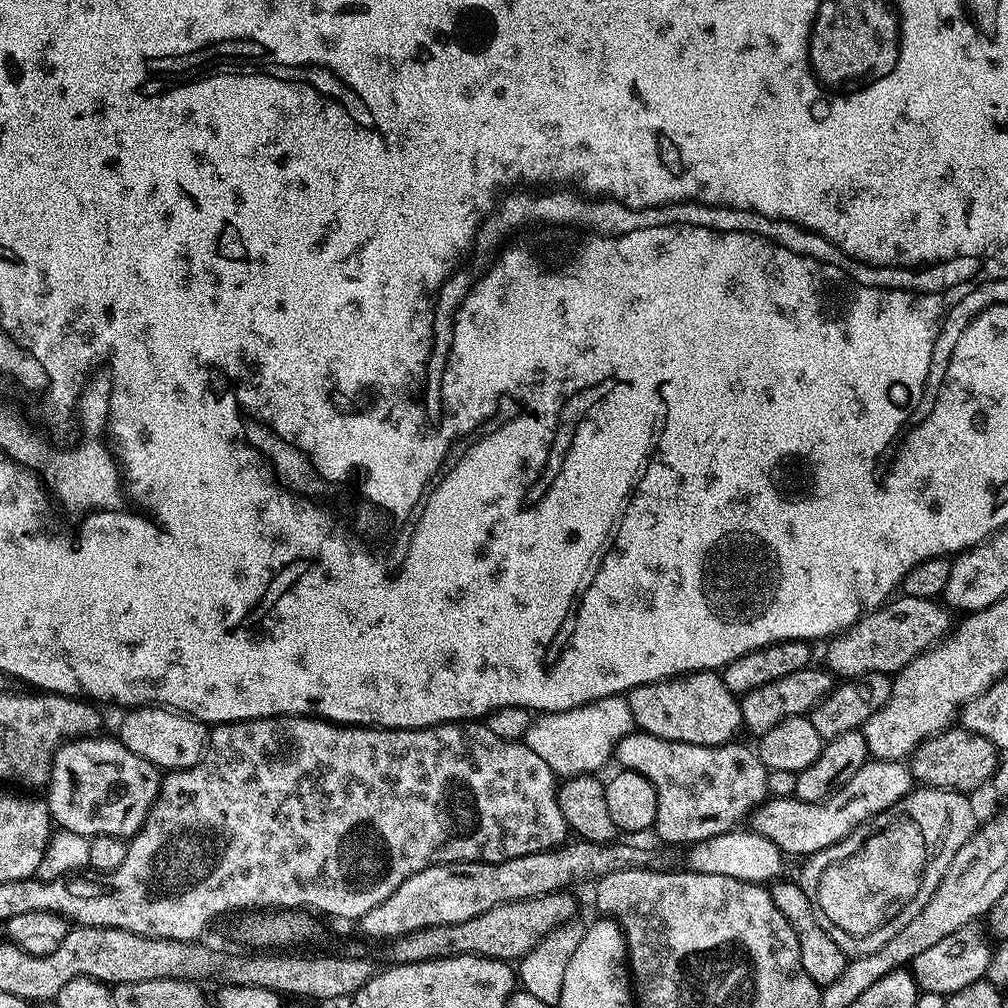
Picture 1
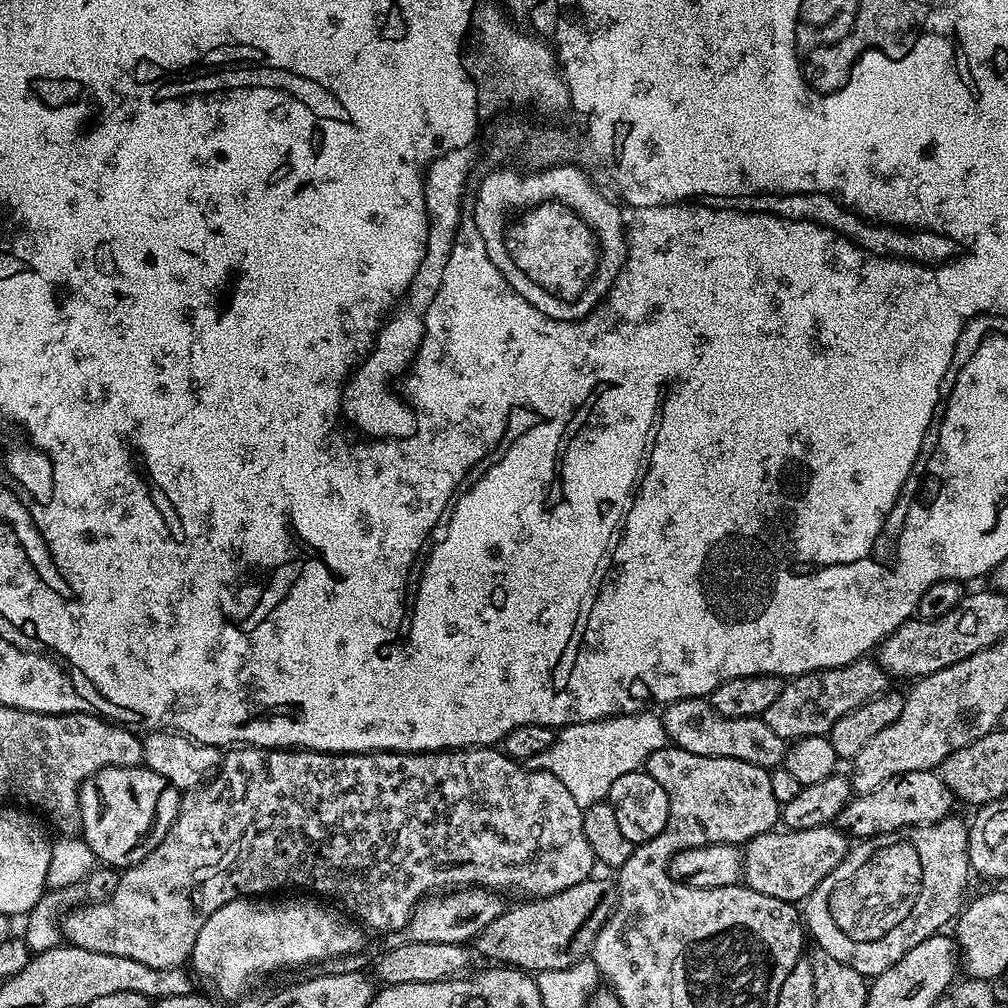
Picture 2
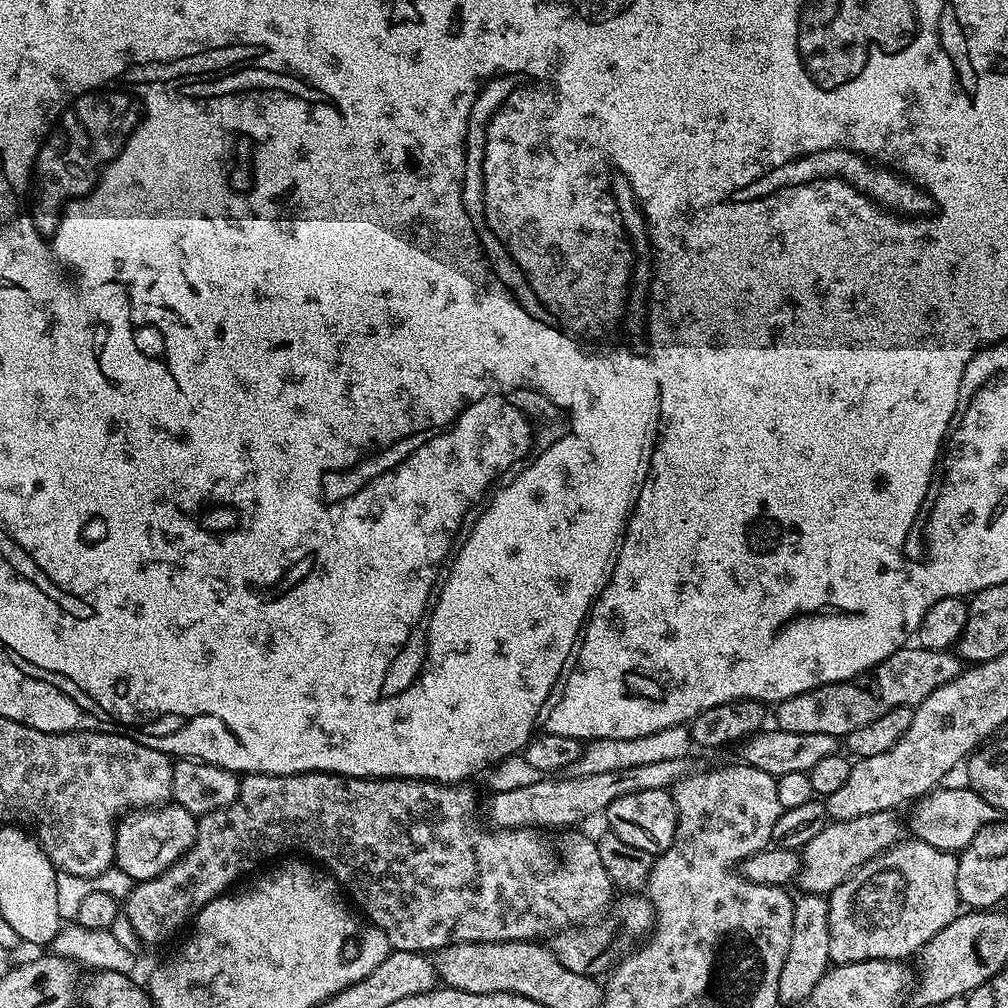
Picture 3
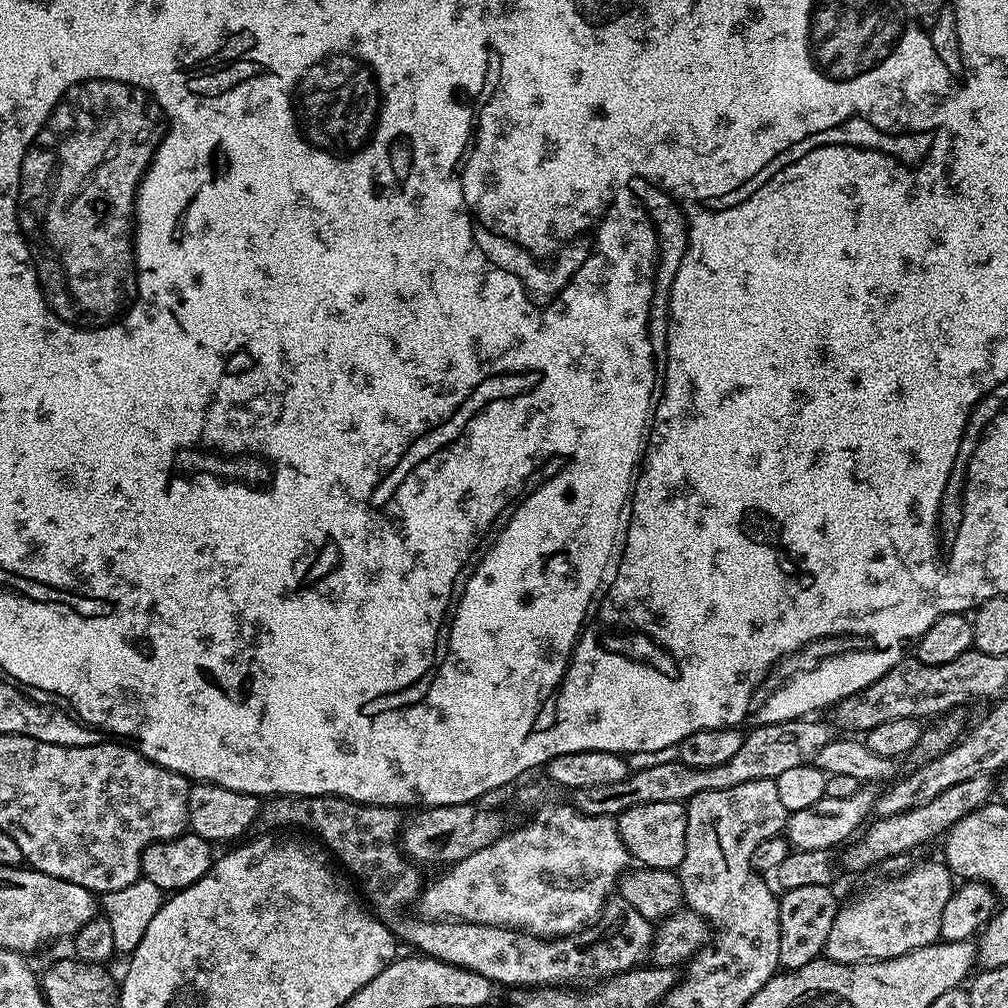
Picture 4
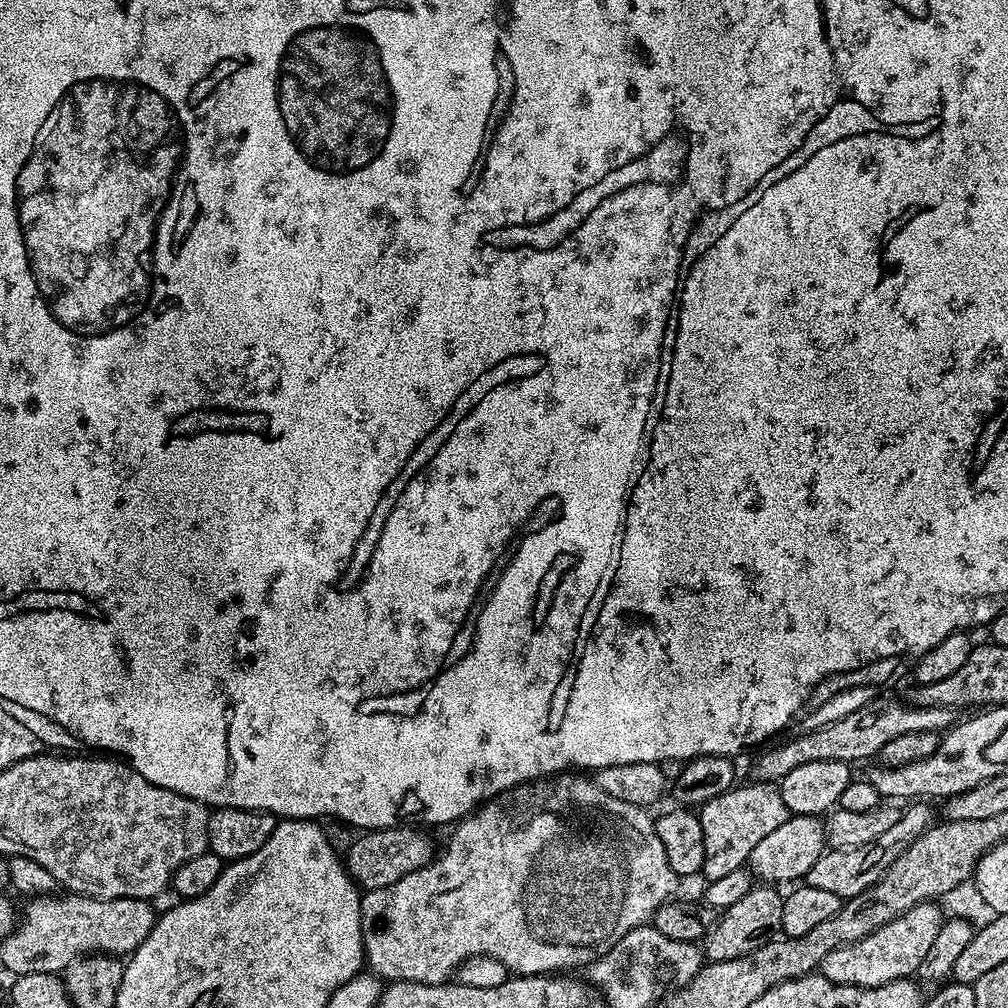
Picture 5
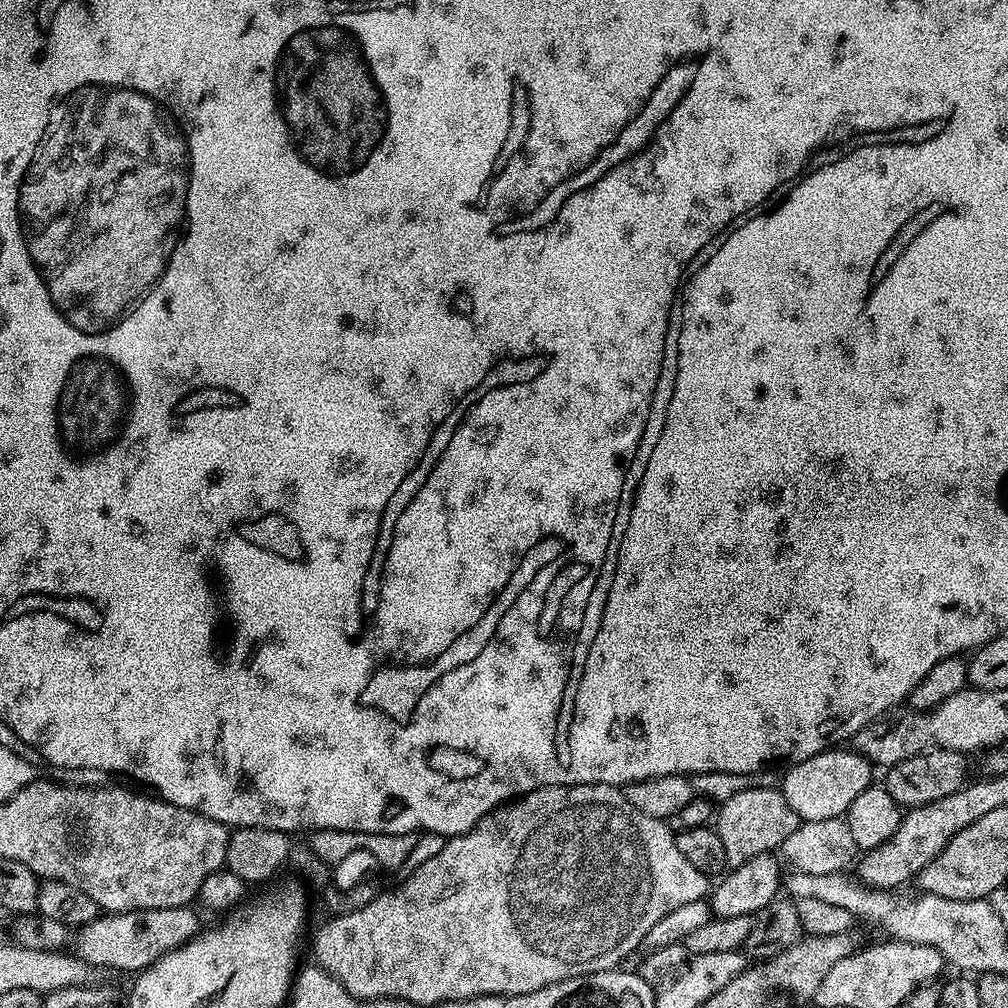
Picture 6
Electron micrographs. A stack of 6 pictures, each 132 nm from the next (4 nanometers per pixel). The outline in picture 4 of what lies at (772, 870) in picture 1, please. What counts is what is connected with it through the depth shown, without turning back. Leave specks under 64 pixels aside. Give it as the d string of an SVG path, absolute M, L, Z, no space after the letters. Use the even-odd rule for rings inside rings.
M985 774L978 778L970 778L967 782L958 782L958 786L950 786L950 790L942 790L942 794L938 794L924 806L914 806L914 810L902 810L902 814L873 819L859 833L858 838L853 839L843 849L844 864L852 872L864 872L875 864L876 867L883 865L884 861L889 860L891 856L910 854L914 848L928 843L935 836L943 837L949 828L953 828L962 818L966 818L966 814L989 803L993 796L993 777Z

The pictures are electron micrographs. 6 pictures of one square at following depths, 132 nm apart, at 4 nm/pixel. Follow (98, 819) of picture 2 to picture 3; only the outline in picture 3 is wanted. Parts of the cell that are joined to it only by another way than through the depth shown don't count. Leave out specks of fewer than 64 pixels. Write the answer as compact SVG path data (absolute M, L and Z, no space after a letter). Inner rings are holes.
M169 802L163 806L147 810L132 810L120 817L116 825L115 867L121 868L135 882L158 878L175 860L180 859L194 841L196 841L197 817L190 814L181 804Z

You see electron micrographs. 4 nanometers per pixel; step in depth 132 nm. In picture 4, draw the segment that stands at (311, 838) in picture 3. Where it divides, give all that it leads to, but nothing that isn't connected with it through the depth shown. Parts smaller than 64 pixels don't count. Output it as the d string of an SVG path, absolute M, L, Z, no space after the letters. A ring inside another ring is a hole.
M277 796L269 799L262 808L263 823L272 824L268 826L303 830L319 840L355 881L367 903L384 918L398 915L411 900L413 903L422 887L421 869L406 859L398 843L402 829L400 816L402 812L398 808L355 804L337 796ZM619 898L609 899L605 905L598 920L600 932L581 930L574 936L555 938L528 936L525 939L511 928L415 919L400 920L394 924L395 935L412 947L409 949L482 974L493 985L508 984L519 988L592 986L607 980L609 976L629 972L649 959L654 935L653 921L642 918L642 914L638 914L630 902Z

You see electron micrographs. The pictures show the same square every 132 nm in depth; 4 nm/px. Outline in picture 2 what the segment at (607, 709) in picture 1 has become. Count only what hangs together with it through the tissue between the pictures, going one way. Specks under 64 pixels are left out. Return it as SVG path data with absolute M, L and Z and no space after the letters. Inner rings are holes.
M645 710L630 716L607 716L604 720L569 724L557 731L556 740L549 750L544 750L526 760L525 767L554 774L566 786L566 790L574 795L574 802L578 802L581 808L586 809L592 804L599 804L607 797L610 786L614 786L616 779L622 778L622 774L641 771L647 765L650 754L654 754L656 750L662 750L669 743L663 719L652 712L655 711Z

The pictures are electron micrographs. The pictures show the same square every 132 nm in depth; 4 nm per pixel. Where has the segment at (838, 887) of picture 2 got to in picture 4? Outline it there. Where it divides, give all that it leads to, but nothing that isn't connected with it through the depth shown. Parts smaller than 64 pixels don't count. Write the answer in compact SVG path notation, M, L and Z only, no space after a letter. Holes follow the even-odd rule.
M937 862L909 867L837 910L823 955L834 962L861 964L863 960L893 960L927 944L937 943L942 910L946 910L946 902L950 902L953 891L954 877L947 864Z

